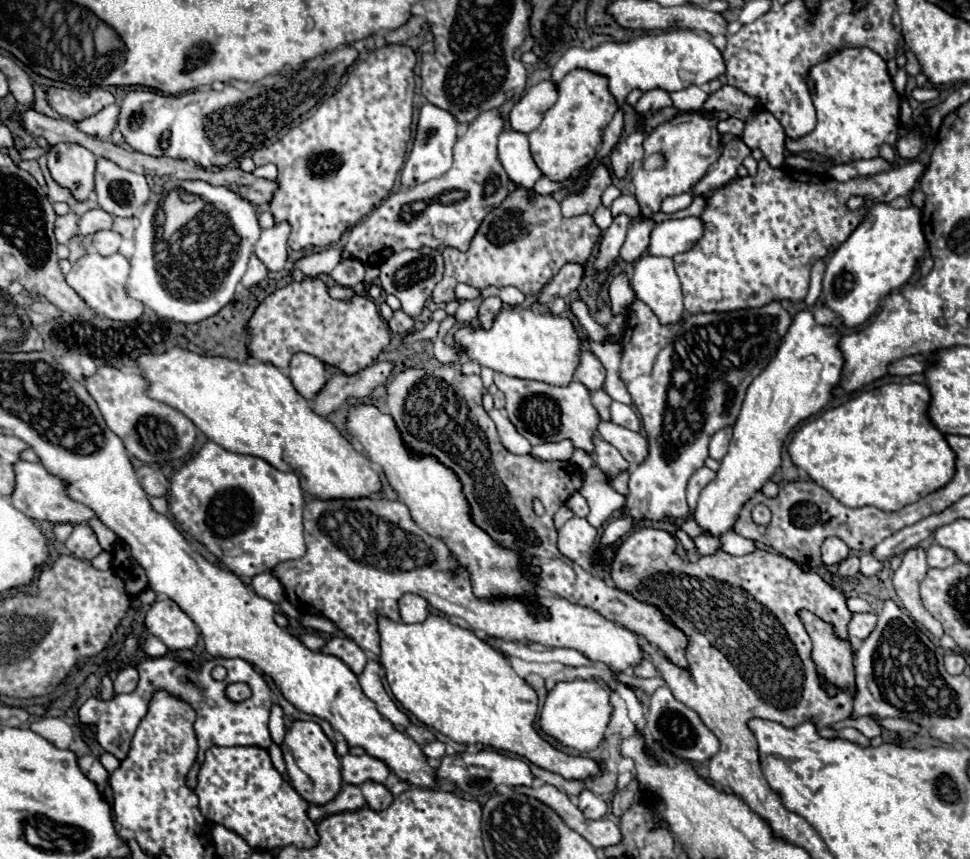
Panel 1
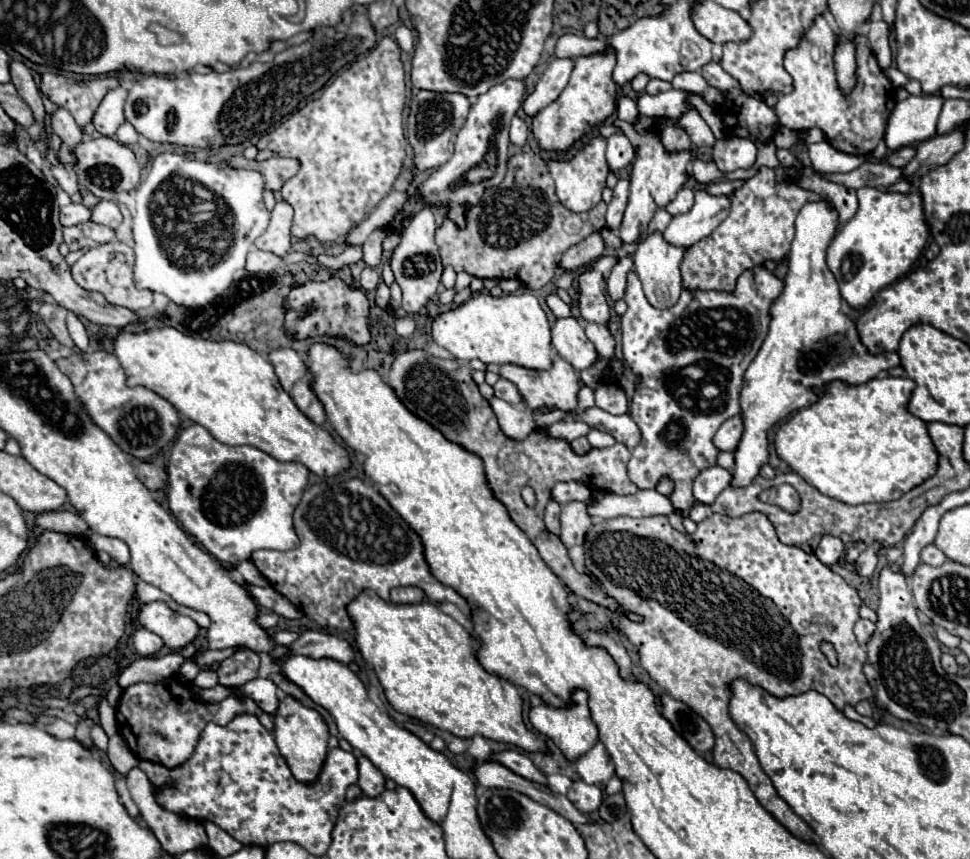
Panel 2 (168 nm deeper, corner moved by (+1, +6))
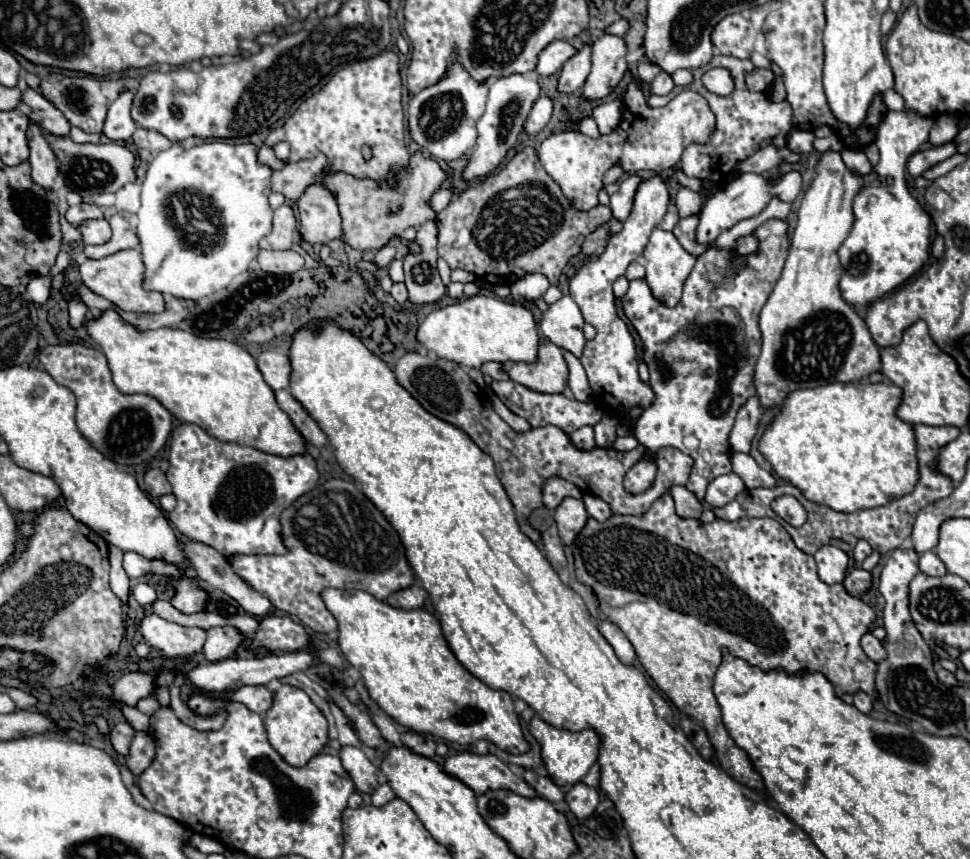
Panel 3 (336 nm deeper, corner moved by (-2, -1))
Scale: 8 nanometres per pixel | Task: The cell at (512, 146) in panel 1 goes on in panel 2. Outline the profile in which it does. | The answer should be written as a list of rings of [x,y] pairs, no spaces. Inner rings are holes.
[[[515,117],[515,119],[511,121],[511,129],[509,129],[509,139],[511,139],[511,143],[513,143],[515,147],[523,147],[525,141],[527,141],[527,137],[529,137],[529,125],[527,125],[527,121],[521,119],[521,117]]]

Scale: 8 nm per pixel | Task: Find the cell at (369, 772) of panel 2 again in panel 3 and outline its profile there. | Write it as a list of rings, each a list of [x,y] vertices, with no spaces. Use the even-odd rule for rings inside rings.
[[[342,746],[340,748],[340,760],[346,772],[350,774],[352,782],[356,784],[358,792],[372,792],[380,784],[378,768],[370,762],[370,758],[356,746]]]

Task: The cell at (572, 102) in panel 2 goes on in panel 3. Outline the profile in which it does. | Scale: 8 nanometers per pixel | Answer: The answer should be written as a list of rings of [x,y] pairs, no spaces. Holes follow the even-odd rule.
[[[602,34],[592,44],[592,72],[582,86],[582,92],[590,100],[608,96],[626,72],[626,42],[620,36]]]

